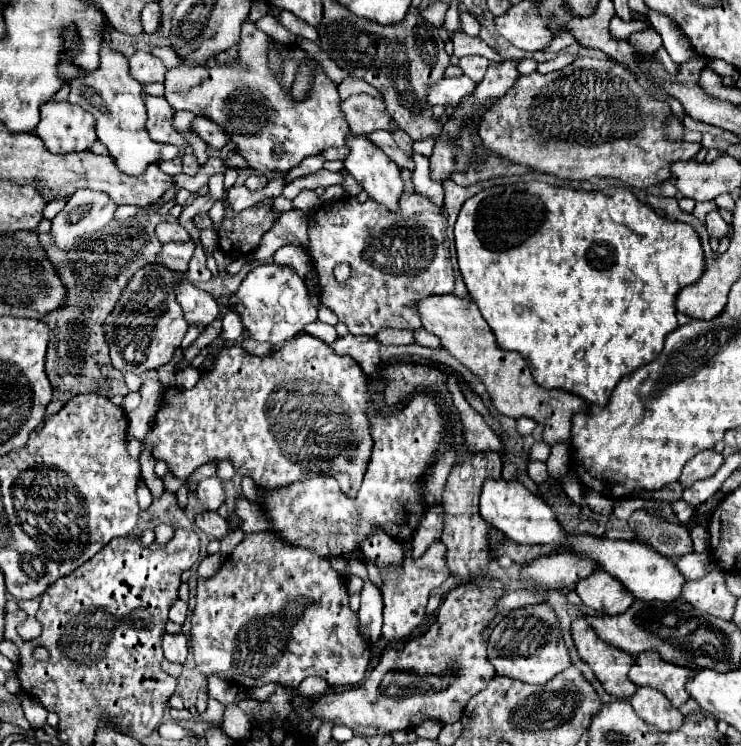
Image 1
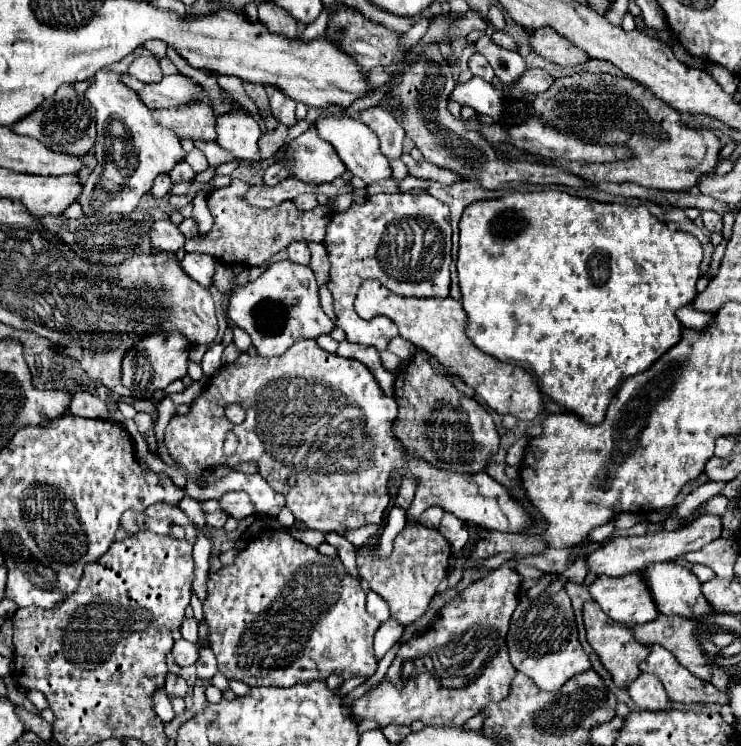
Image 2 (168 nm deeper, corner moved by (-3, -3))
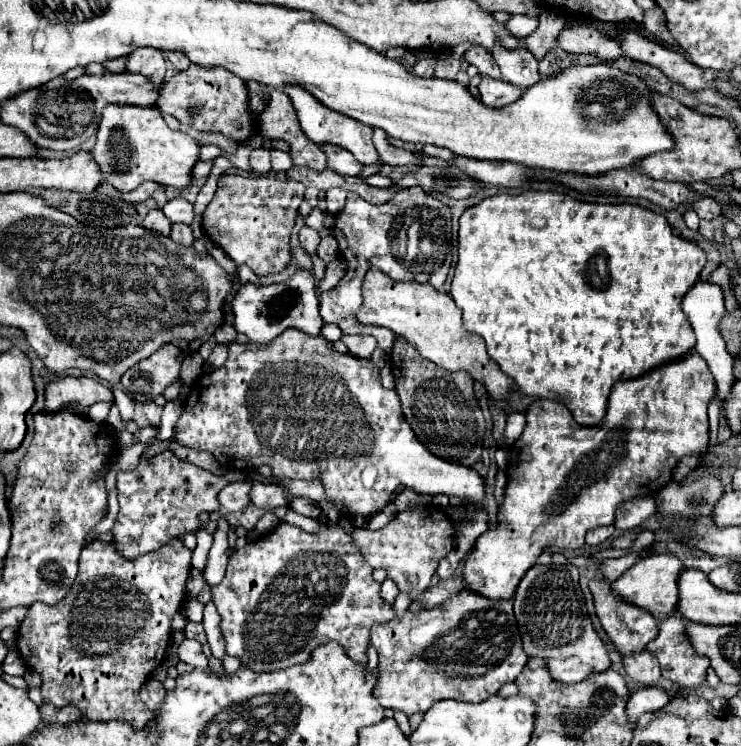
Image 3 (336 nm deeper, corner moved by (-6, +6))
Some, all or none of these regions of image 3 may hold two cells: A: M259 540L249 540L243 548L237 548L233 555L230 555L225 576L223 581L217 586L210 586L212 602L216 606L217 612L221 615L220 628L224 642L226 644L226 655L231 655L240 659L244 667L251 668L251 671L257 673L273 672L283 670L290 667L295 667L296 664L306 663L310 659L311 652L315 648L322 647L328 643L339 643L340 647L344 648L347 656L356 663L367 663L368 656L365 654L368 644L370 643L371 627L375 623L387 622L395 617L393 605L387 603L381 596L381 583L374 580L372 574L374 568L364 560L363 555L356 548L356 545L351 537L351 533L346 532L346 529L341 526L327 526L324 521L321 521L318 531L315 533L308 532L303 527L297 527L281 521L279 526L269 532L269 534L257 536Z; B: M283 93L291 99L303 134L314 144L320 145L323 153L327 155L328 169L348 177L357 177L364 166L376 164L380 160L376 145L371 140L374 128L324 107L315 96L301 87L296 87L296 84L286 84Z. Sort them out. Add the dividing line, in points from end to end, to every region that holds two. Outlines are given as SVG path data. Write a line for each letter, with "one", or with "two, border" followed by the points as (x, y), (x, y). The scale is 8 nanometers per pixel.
A: one
B: two, border (321, 146), (324, 143), (331, 143), (344, 147), (364, 165)

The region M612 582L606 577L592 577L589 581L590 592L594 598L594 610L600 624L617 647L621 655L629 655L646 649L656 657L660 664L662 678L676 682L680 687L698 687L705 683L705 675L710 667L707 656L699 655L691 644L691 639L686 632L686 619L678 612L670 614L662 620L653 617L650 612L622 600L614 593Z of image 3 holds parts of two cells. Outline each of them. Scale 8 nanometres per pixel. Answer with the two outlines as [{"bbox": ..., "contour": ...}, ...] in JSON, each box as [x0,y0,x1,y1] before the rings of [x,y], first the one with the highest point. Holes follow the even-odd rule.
[{"bbox":[588,576,659,655],"contour":[[[591,576],[588,586],[590,592],[593,593],[594,610],[599,617],[600,624],[609,636],[608,638],[612,640],[621,655],[640,652],[640,650],[646,649],[647,643],[658,635],[659,619],[653,617],[650,612],[643,611],[642,608],[622,600],[622,597],[614,593],[611,584],[612,582],[606,580],[606,577]]]},{"bbox":[646,612,710,687],"contour":[[[678,612],[659,620],[659,633],[647,643],[646,650],[656,657],[660,664],[662,678],[676,682],[680,687],[698,687],[705,683],[705,675],[710,667],[707,656],[699,655],[691,644],[686,632],[686,619]]]}]

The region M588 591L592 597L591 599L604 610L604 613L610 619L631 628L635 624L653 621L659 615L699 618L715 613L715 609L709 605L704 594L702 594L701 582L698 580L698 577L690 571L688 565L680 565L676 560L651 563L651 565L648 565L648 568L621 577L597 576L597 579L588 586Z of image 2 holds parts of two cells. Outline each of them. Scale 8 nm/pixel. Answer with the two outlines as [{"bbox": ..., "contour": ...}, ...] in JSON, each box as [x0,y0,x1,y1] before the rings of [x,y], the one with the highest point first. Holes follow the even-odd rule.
[{"bbox":[639,561,715,618],"contour":[[[675,561],[655,562],[639,571],[661,616],[699,618],[715,613],[701,590],[701,582],[689,569]]]},{"bbox":[588,572,660,627],"contour":[[[640,572],[621,577],[597,576],[588,591],[610,619],[627,627],[653,621],[660,615]]]}]

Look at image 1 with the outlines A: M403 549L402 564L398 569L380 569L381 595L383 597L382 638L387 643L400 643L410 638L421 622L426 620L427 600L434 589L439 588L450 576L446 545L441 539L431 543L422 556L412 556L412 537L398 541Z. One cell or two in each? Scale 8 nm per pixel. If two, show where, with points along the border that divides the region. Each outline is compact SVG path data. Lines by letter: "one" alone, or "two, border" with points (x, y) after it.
A: one

